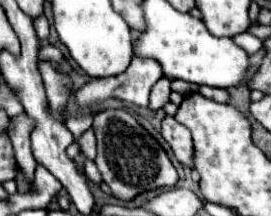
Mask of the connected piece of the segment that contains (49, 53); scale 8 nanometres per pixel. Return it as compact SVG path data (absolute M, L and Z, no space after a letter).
M42 43L42 45L40 45L38 59L40 59L40 61L52 61L52 63L62 63L62 61L64 61L60 49L56 49L56 47L50 45L50 43Z

